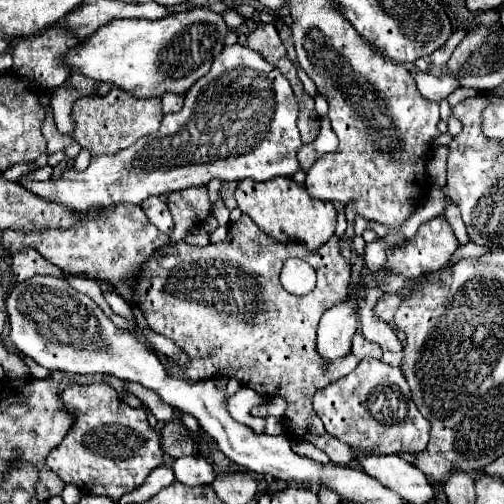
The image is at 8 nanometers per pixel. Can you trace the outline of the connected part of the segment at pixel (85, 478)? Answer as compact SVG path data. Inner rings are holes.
M93 382L87 386L73 384L67 390L63 390L59 398L61 398L65 410L71 414L73 426L67 432L67 436L63 438L63 442L49 452L47 466L61 480L77 484L91 494L103 494L103 496L117 502L123 494L129 494L135 488L139 488L145 482L145 478L151 474L151 470L161 466L161 462L163 462L161 442L159 442L155 428L149 426L145 410L143 408L131 408L125 402L121 402L115 388L111 388L105 382Z

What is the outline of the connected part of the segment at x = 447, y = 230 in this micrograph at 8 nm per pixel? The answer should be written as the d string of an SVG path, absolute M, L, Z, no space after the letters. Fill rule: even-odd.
M443 216L431 218L431 220L427 220L425 224L419 226L417 234L415 234L411 240L405 240L405 242L403 242L401 246L397 246L397 248L387 248L385 268L383 268L379 274L373 274L373 280L375 280L377 286L381 286L381 284L383 284L383 276L385 276L385 274L391 274L391 272L393 272L393 274L399 274L399 276L403 276L403 278L409 278L409 280L421 278L421 276L425 276L427 272L437 272L437 270L441 270L441 268L449 262L449 258L451 258L451 254L457 250L457 246L459 246L459 242L457 242L457 238L455 238L455 234L453 234L449 222L447 222Z

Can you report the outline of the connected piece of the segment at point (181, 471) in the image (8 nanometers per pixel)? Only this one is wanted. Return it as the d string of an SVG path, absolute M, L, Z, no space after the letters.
M191 454L185 458L177 458L173 462L175 478L187 486L205 486L215 480L215 472L211 464L207 464L207 458L201 454Z

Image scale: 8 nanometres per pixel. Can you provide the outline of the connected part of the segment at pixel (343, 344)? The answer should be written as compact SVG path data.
M349 296L343 304L329 308L317 328L317 354L323 364L329 366L335 360L341 360L351 354L351 340L359 328L355 320L355 300Z

